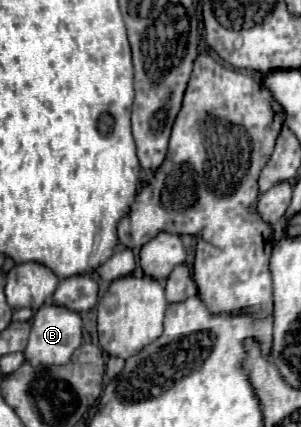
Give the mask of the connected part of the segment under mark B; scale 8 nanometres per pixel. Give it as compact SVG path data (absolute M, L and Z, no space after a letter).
M46 302L36 310L32 318L32 330L30 330L30 338L28 338L24 356L30 364L68 364L72 352L80 346L80 340L82 340L80 314L64 306Z

